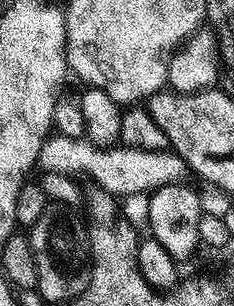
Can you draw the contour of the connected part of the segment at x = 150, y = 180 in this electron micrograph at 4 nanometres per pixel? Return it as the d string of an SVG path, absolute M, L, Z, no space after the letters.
M52 134L47 137L47 141L41 146L41 154L39 155L38 167L44 173L56 172L65 176L74 176L76 178L84 178L88 176L89 179L95 183L96 189L107 192L109 195L116 198L122 196L139 196L156 192L158 188L164 188L170 184L178 184L184 179L185 165L183 160L176 152L154 152L153 150L137 150L136 148L125 148L116 146L113 148L98 148L96 144L92 144L90 140L84 138L81 140L74 140L68 136L61 136Z

